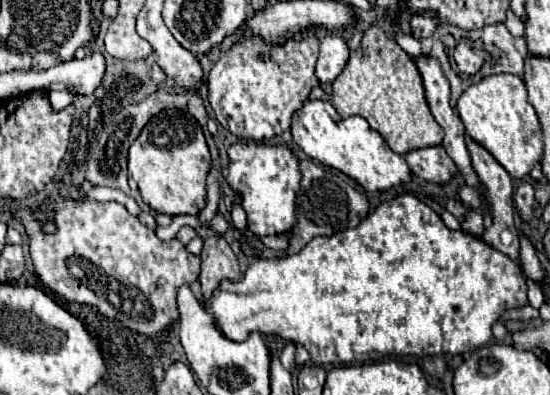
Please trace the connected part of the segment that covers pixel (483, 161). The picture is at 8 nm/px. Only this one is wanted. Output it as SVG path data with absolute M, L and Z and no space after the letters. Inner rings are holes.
M468 139L466 145L468 145L468 153L470 153L470 157L472 157L472 167L474 167L478 179L480 179L480 183L482 183L482 187L484 187L484 193L486 193L486 199L488 199L488 207L490 207L490 213L492 213L493 217L492 227L490 227L488 231L484 231L482 239L484 239L488 245L492 245L494 249L498 249L500 253L504 253L506 257L510 257L512 261L520 263L520 237L518 237L518 231L516 231L514 219L512 219L512 215L514 215L514 207L512 207L512 191L514 191L512 179L510 179L508 171L506 171L484 147L480 147L480 145L474 143L472 139ZM506 229L512 233L512 243L510 243L510 245L504 245L504 243L502 243L502 231L506 231Z

